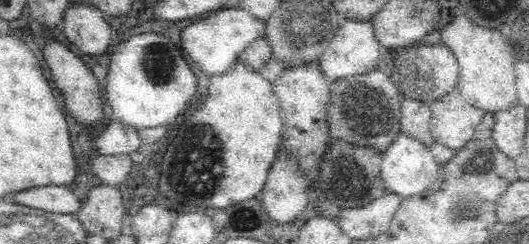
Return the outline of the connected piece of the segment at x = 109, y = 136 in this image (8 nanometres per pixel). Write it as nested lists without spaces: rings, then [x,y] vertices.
[[[112,119],[94,144],[97,152],[102,155],[131,154],[140,149],[142,137],[135,125]]]

